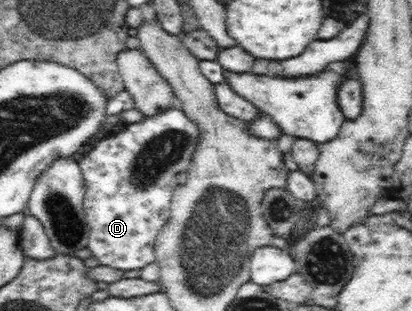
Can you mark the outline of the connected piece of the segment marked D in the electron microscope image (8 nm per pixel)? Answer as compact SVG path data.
M169 108L141 123L130 123L120 132L100 139L86 151L79 165L84 177L84 213L90 230L88 249L100 266L136 274L144 266L155 263L155 243L160 230L166 225L172 206L172 195L177 186L176 174L184 172L192 160L198 144L200 128L186 117L182 109Z

